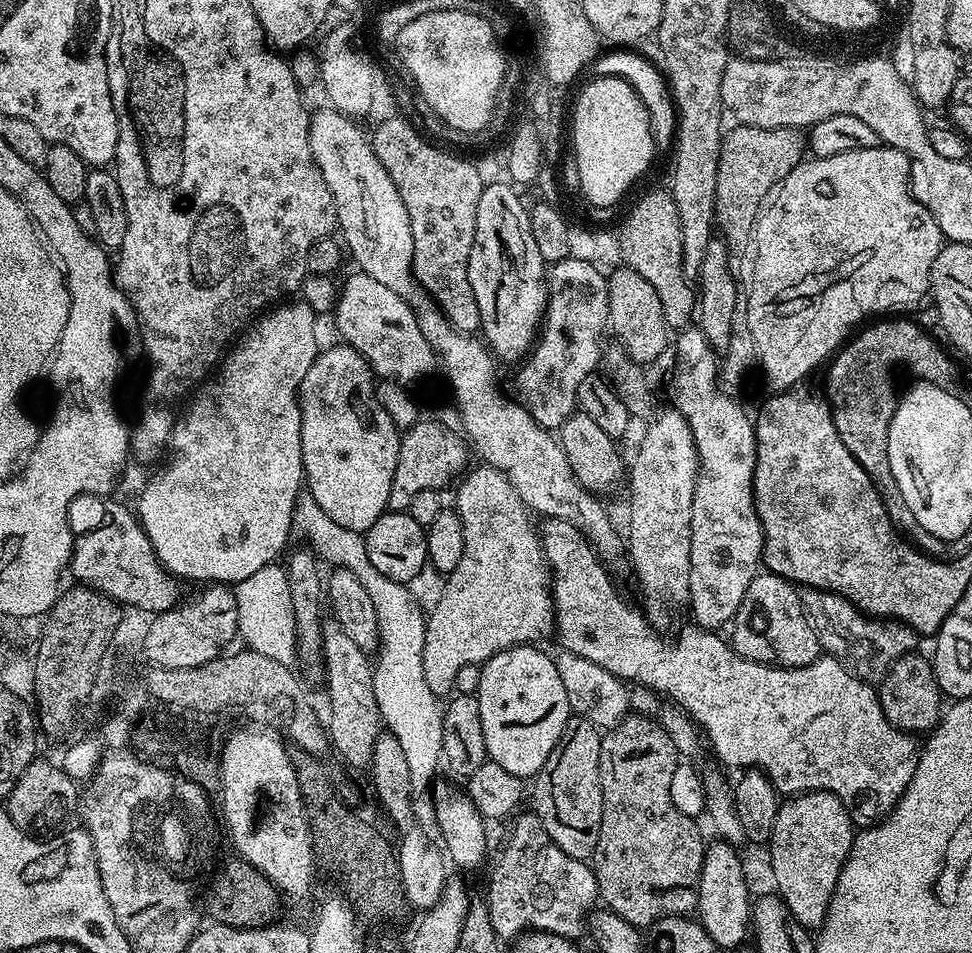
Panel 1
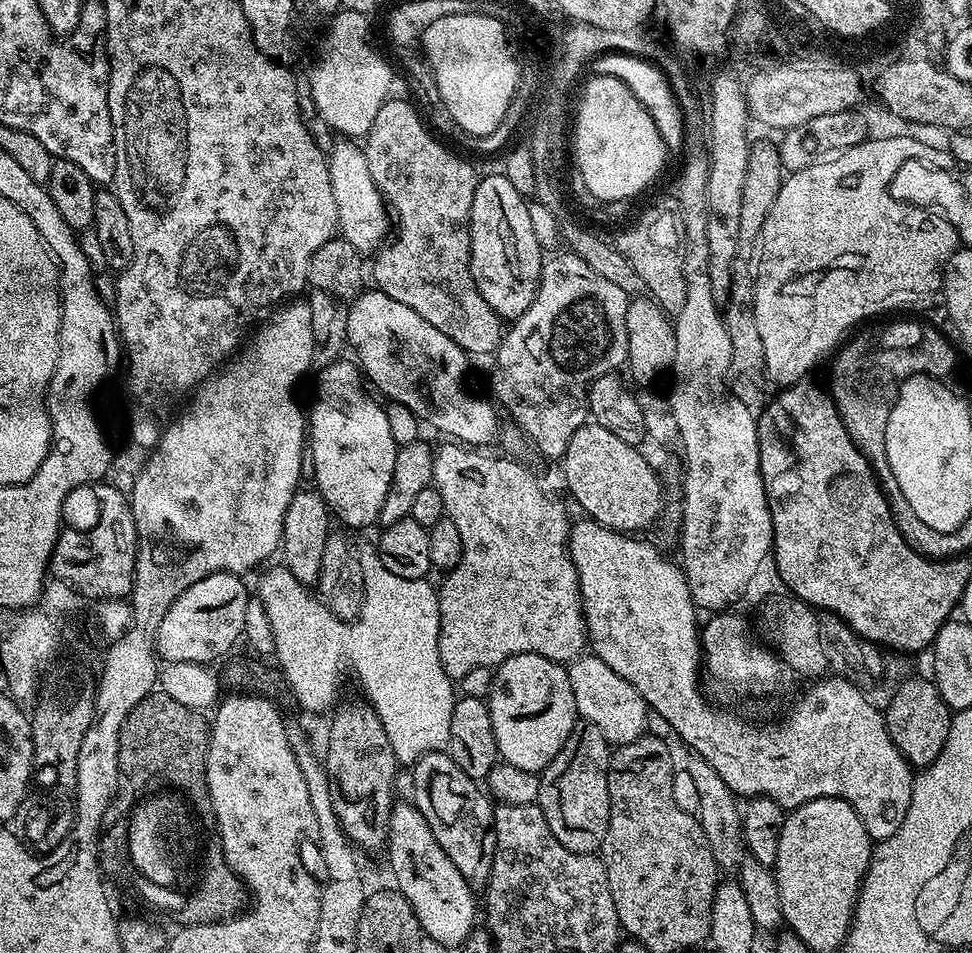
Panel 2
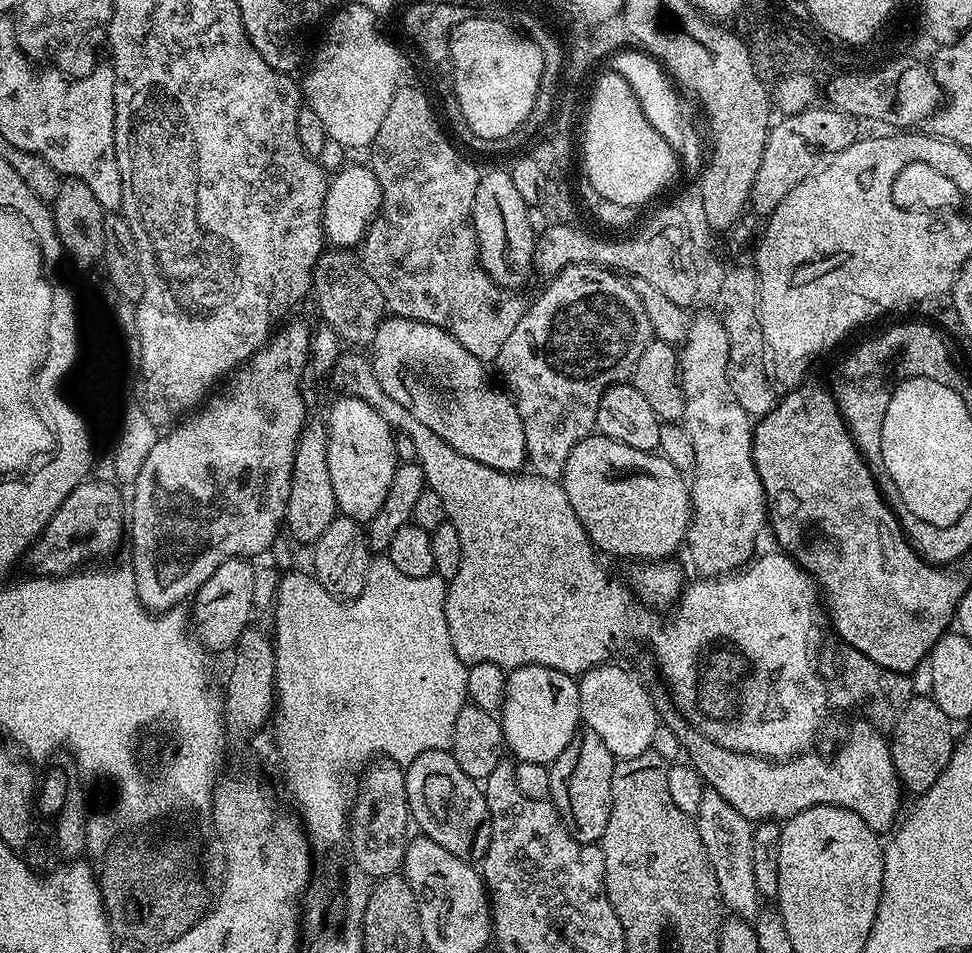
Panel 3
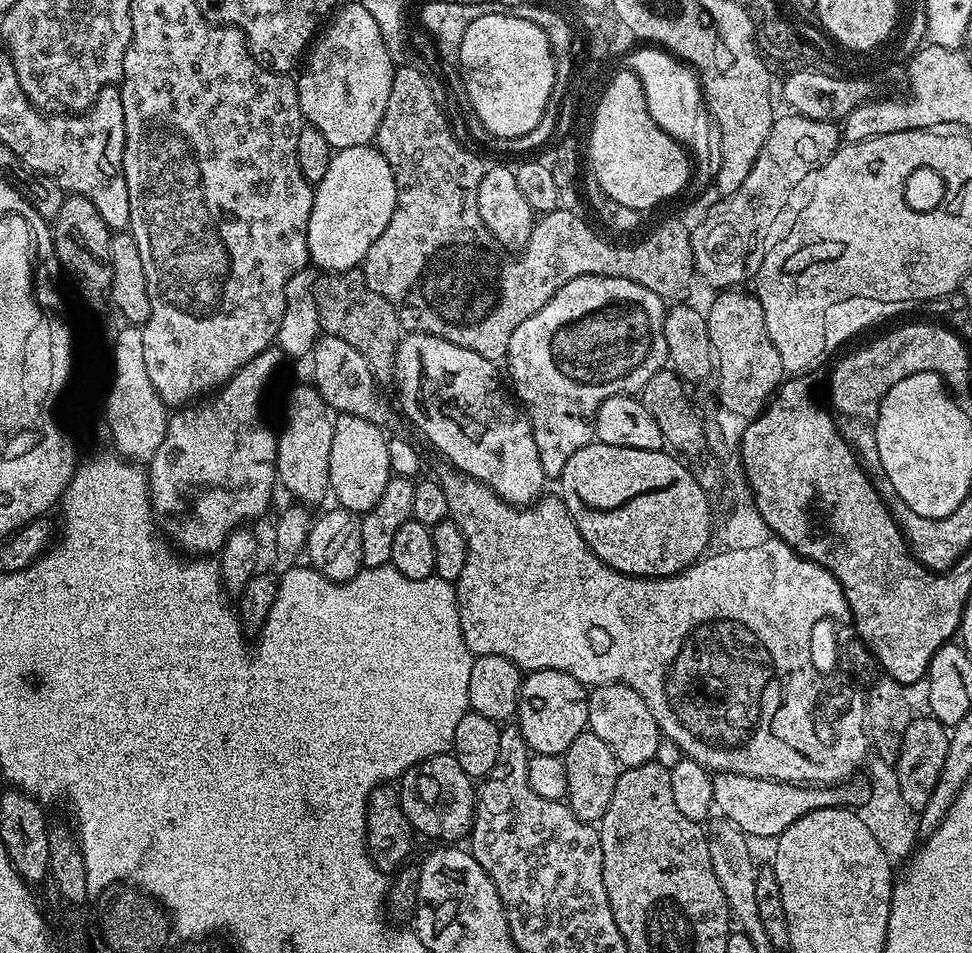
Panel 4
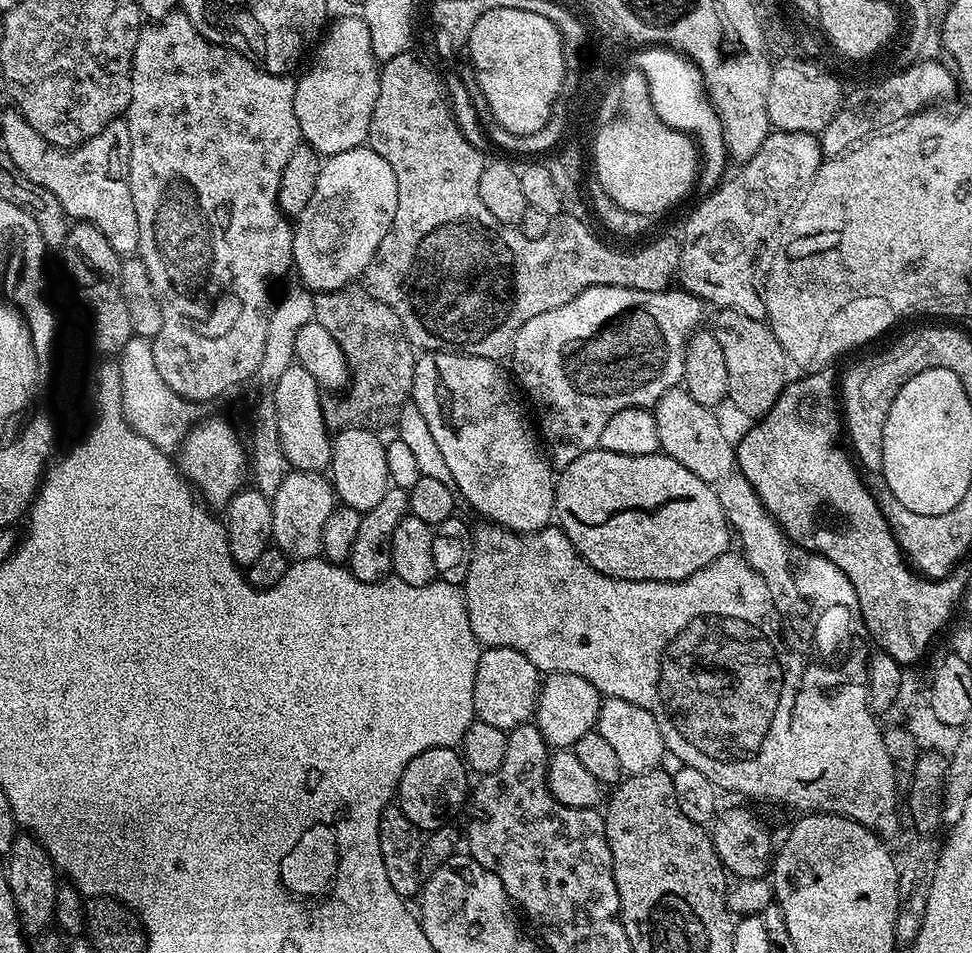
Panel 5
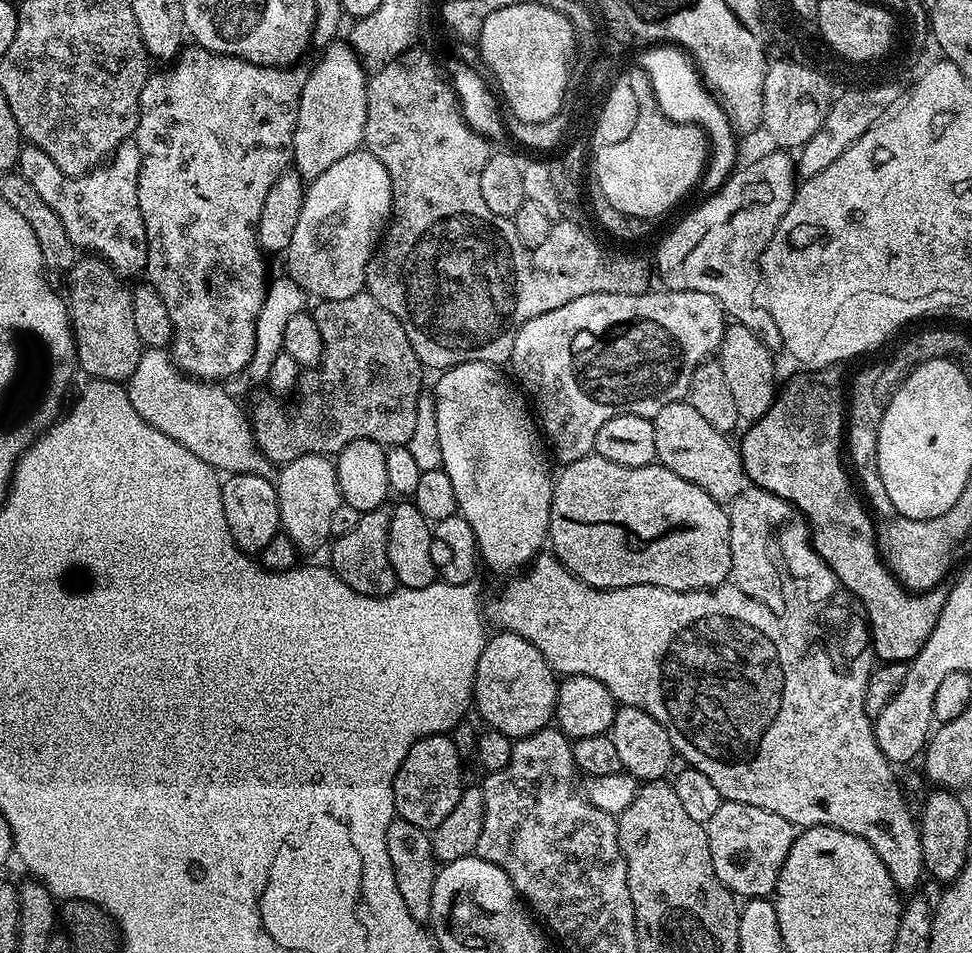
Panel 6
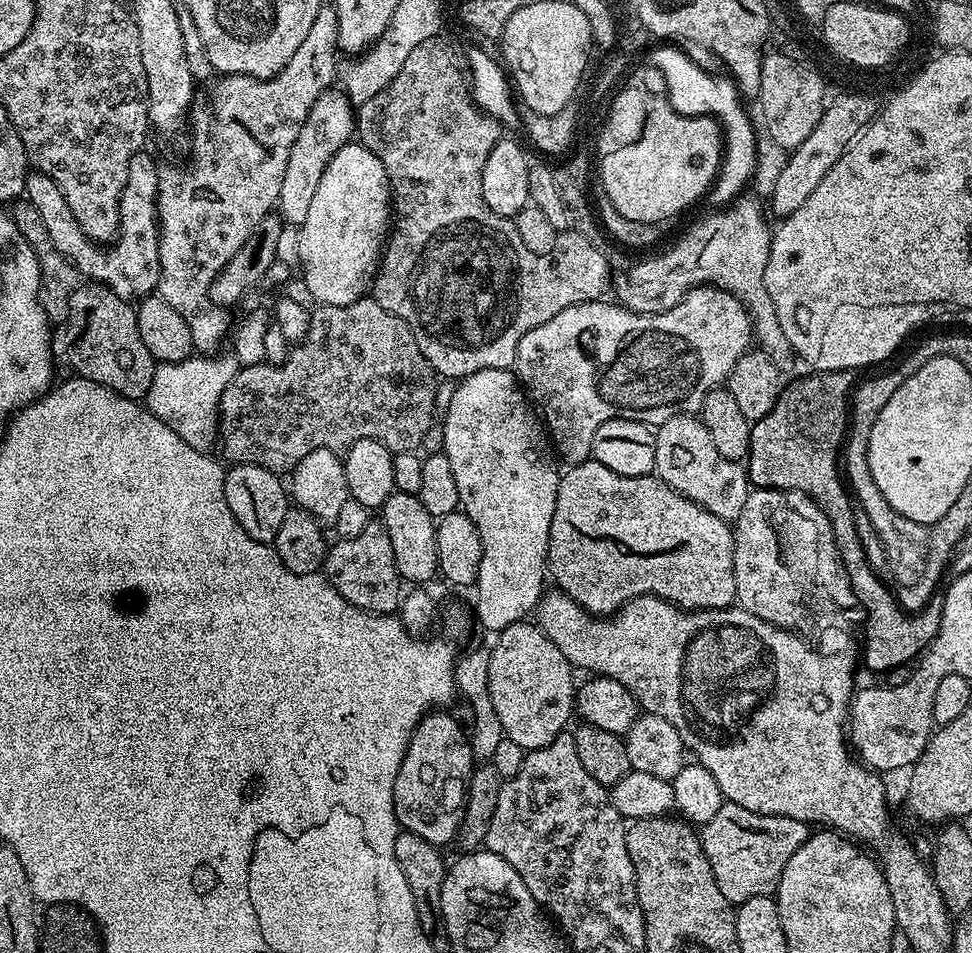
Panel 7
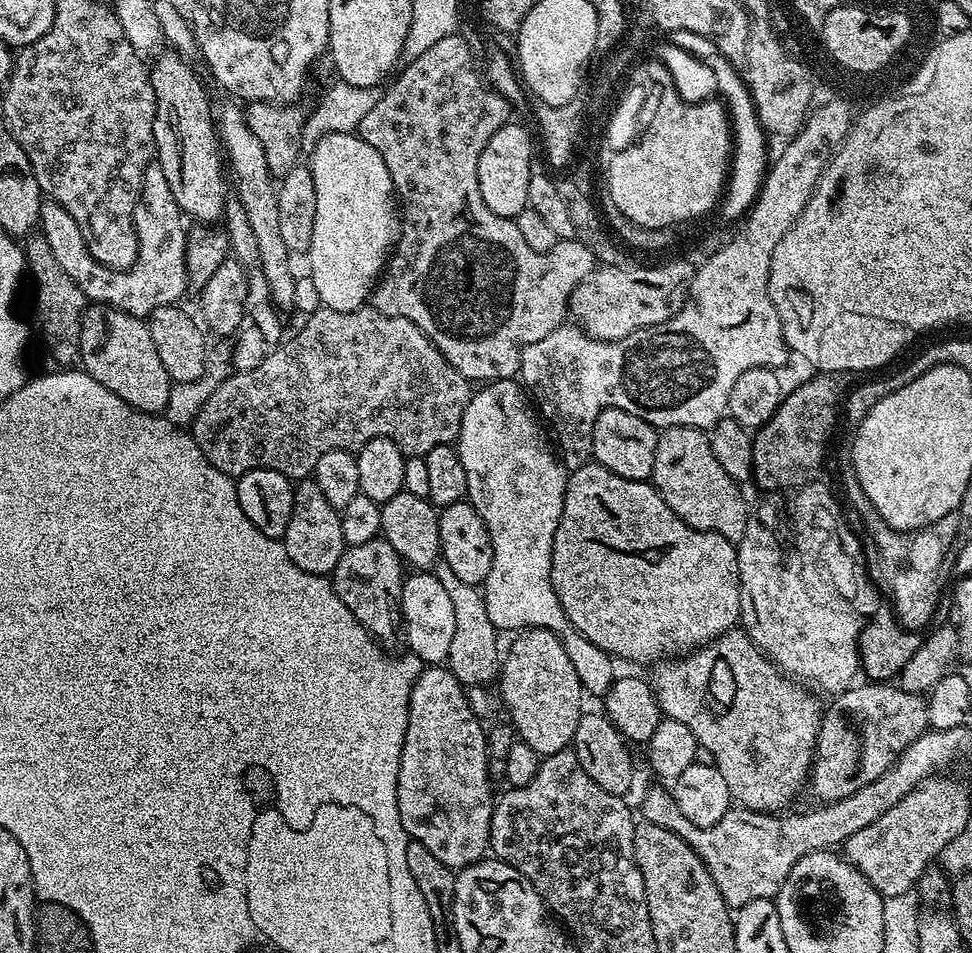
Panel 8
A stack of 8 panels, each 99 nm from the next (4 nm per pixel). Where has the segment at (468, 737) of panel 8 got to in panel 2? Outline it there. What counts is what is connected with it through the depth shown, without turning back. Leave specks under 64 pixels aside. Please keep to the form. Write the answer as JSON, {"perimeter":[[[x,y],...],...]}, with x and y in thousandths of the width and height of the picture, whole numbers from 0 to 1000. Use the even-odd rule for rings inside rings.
{"perimeter":[[[460,788],[440,789],[428,799],[423,810],[423,838],[434,858],[438,858],[451,888],[459,892],[459,900],[471,909],[471,917],[481,923],[487,934],[501,933],[510,891],[507,841],[491,820],[485,818],[465,799]]]}

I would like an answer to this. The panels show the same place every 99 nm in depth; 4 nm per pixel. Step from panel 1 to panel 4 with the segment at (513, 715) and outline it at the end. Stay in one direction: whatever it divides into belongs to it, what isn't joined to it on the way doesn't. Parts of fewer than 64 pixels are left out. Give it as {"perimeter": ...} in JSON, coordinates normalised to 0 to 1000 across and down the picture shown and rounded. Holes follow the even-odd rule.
{"perimeter":[[[578,703],[542,706],[535,716],[535,735],[531,738],[529,756],[535,761],[544,786],[553,791],[579,794],[586,779],[605,763],[605,727],[602,719]]]}

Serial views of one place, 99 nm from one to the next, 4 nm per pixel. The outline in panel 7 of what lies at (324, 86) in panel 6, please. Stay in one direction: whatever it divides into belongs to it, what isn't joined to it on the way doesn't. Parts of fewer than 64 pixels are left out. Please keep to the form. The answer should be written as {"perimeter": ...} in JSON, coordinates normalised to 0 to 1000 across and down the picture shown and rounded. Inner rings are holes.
{"perimeter":[[[350,94],[332,97],[323,107],[302,153],[298,155],[298,167],[294,169],[294,183],[290,186],[290,199],[286,211],[286,226],[293,236],[308,237],[315,233],[315,225],[319,225],[319,211],[327,199],[327,191],[331,191],[331,183],[335,183],[335,174],[363,146],[366,139],[366,120],[361,105]]]}

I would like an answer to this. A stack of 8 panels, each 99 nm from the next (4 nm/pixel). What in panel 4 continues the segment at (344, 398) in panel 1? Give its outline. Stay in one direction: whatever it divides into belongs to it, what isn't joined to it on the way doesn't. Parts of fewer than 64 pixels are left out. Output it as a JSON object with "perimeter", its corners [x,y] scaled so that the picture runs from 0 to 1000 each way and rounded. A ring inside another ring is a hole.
{"perimeter":[[[347,435],[344,441],[344,464],[340,464],[340,502],[337,511],[346,519],[345,528],[367,539],[380,537],[393,523],[397,506],[404,498],[399,475],[400,459],[381,441],[367,437]]]}

